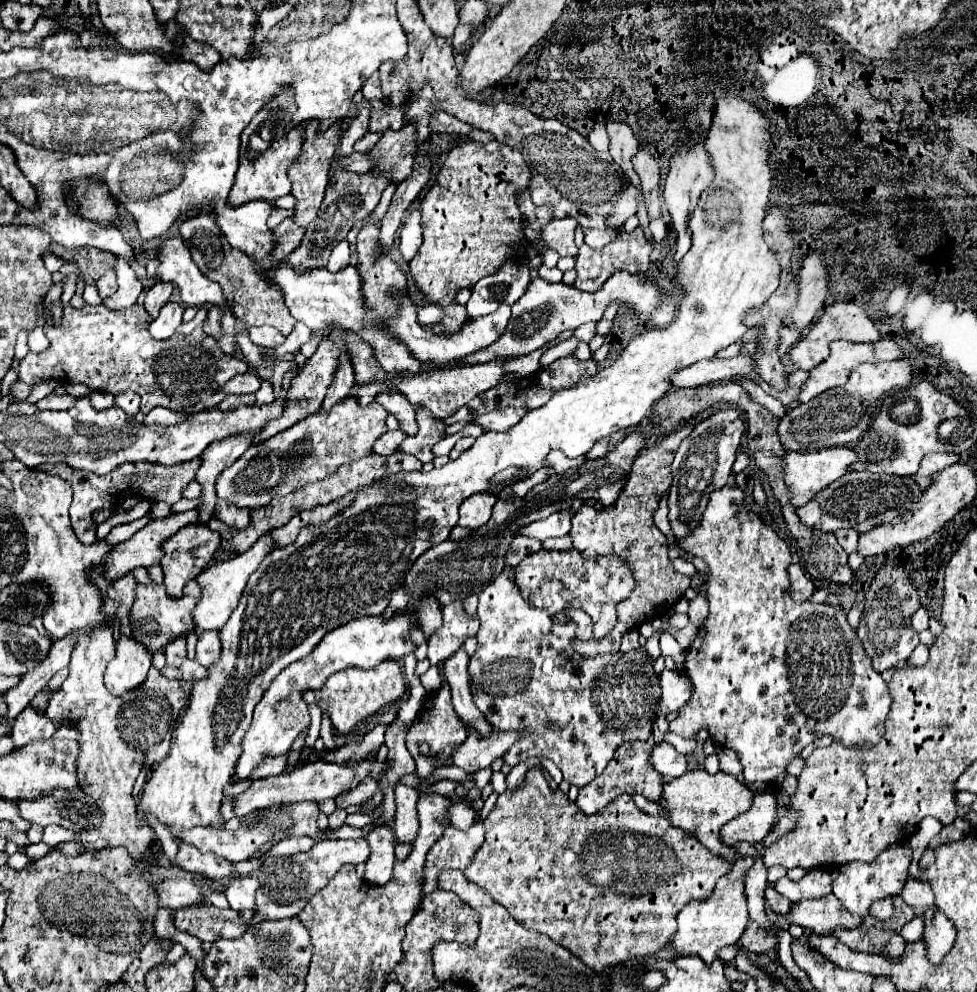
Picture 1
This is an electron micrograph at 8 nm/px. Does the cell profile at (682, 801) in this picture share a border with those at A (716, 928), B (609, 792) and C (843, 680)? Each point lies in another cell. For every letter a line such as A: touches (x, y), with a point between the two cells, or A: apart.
A: touches (745, 855)
B: touches (661, 791)
C: touches (746, 784)

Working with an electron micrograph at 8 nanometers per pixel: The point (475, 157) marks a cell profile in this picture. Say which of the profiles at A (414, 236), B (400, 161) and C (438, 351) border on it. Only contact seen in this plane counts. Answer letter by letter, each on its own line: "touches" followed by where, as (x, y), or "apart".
A: touches (422, 234)
B: apart
C: touches (456, 331)

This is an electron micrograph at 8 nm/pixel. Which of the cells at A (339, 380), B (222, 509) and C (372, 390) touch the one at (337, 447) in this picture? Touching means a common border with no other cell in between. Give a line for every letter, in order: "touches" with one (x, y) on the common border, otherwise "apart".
A: touches (333, 404)
B: touches (233, 503)
C: touches (360, 403)

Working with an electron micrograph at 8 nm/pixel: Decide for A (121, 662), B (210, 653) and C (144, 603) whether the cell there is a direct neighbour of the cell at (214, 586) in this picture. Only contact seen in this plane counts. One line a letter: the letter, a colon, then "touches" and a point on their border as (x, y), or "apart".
A: apart
B: touches (208, 629)
C: touches (196, 603)

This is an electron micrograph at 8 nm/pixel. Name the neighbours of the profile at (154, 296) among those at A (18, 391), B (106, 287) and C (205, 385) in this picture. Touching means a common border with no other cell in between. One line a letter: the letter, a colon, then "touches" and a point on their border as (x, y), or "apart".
A: apart
B: apart
C: touches (146, 312)

